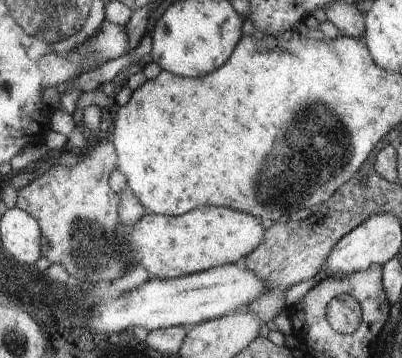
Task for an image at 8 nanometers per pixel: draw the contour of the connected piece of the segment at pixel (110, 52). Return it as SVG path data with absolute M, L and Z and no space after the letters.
M106 21L105 25L92 40L80 46L75 52L71 52L69 56L61 56L56 52L44 55L38 61L38 66L43 74L42 82L45 87L54 86L56 88L65 81L72 80L97 66L102 66L107 61L115 60L125 55L128 53L128 49L129 42L125 27Z

